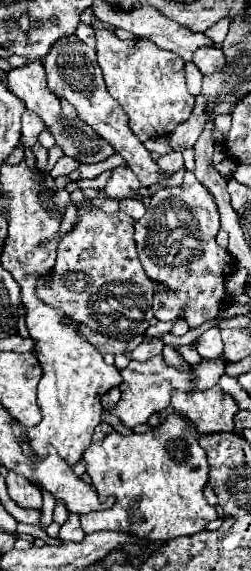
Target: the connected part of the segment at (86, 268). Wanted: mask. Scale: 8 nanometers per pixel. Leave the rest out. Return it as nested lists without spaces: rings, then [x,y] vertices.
[[[81,209],[81,219],[71,233],[67,233],[57,247],[57,261],[47,285],[39,285],[39,299],[45,299],[53,309],[63,309],[63,313],[77,323],[87,325],[95,333],[105,337],[113,337],[119,341],[127,341],[149,327],[153,319],[151,301],[153,301],[153,283],[143,271],[143,265],[135,251],[133,239],[133,219],[119,211],[115,215],[107,215],[101,209]]]

